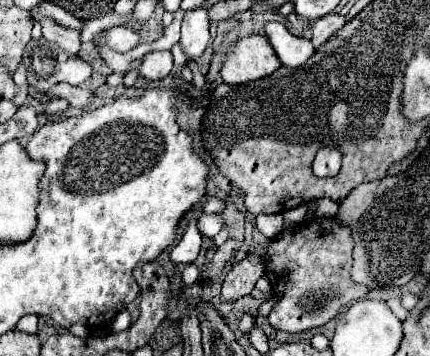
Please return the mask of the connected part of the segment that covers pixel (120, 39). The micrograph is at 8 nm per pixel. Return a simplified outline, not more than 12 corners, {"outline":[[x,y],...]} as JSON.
{"outline":[[118,26],[106,32],[104,44],[126,52],[138,44],[138,34]]}

